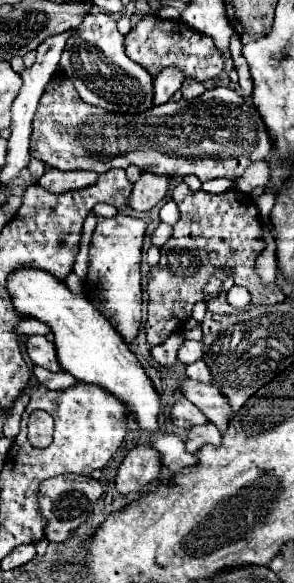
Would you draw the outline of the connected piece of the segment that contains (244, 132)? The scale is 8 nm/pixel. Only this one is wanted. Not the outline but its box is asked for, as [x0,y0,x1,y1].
[30,72,272,182]

